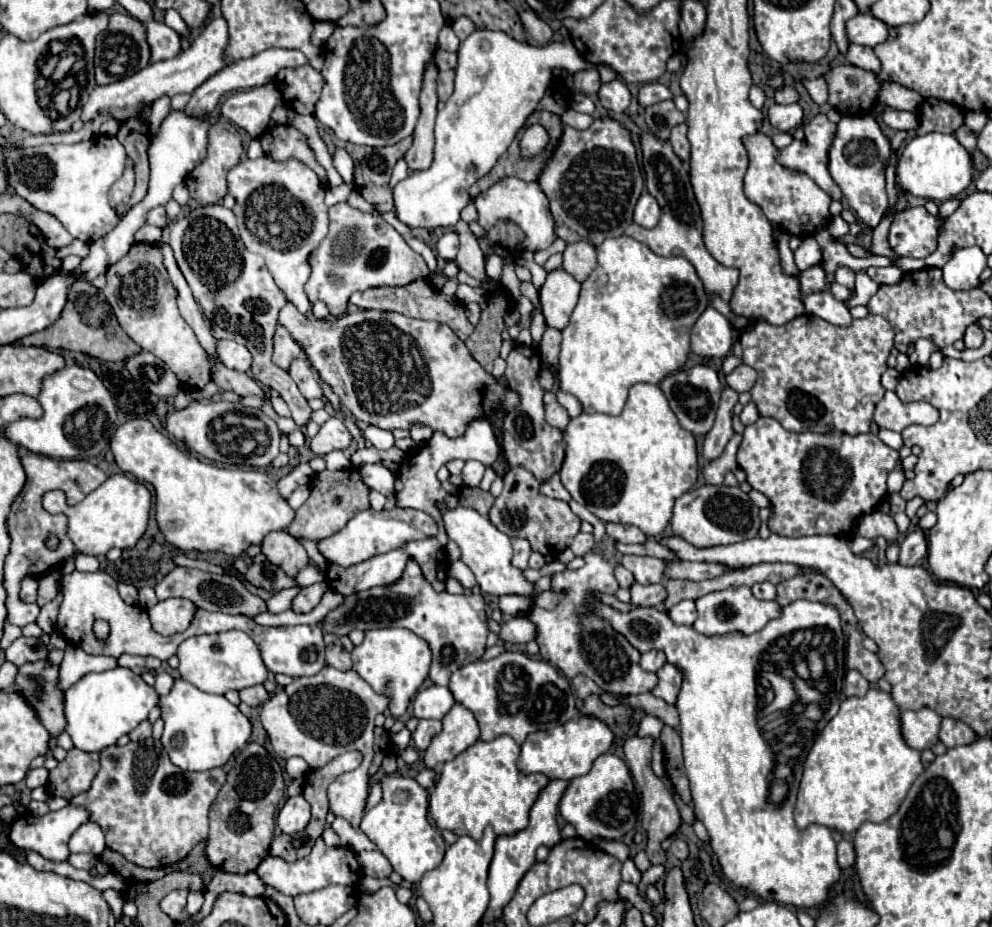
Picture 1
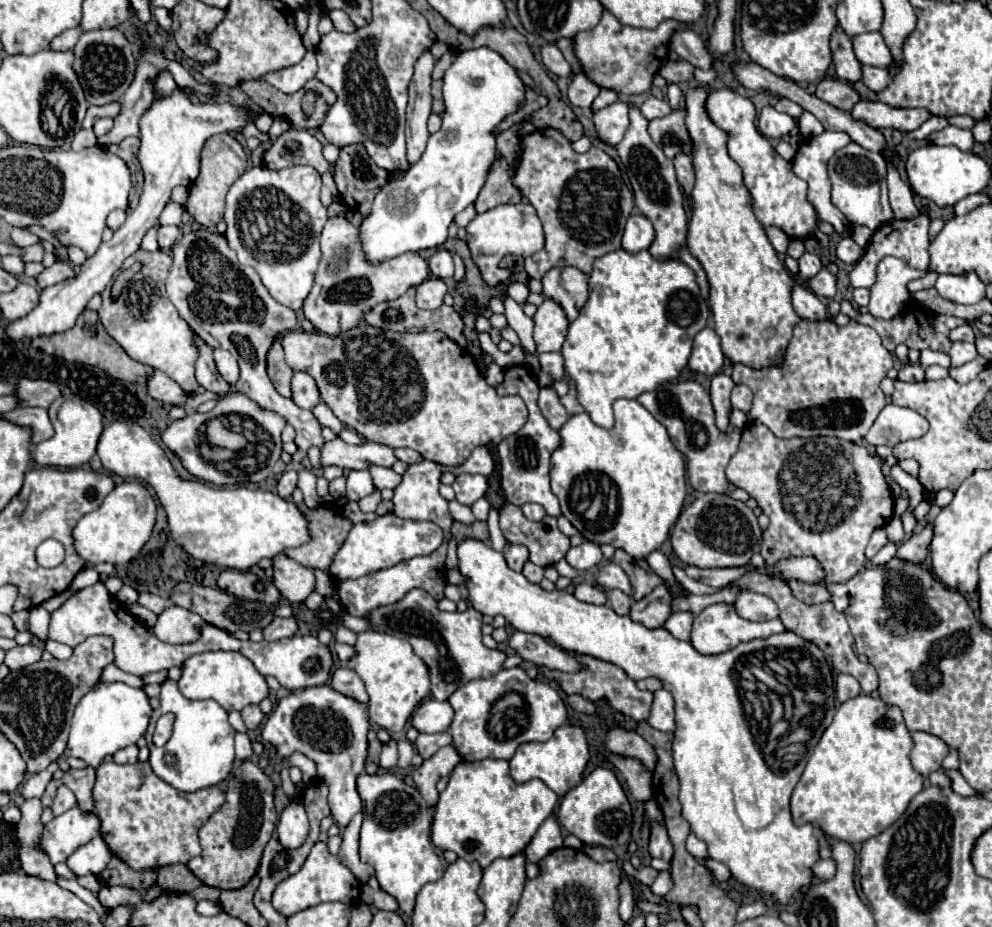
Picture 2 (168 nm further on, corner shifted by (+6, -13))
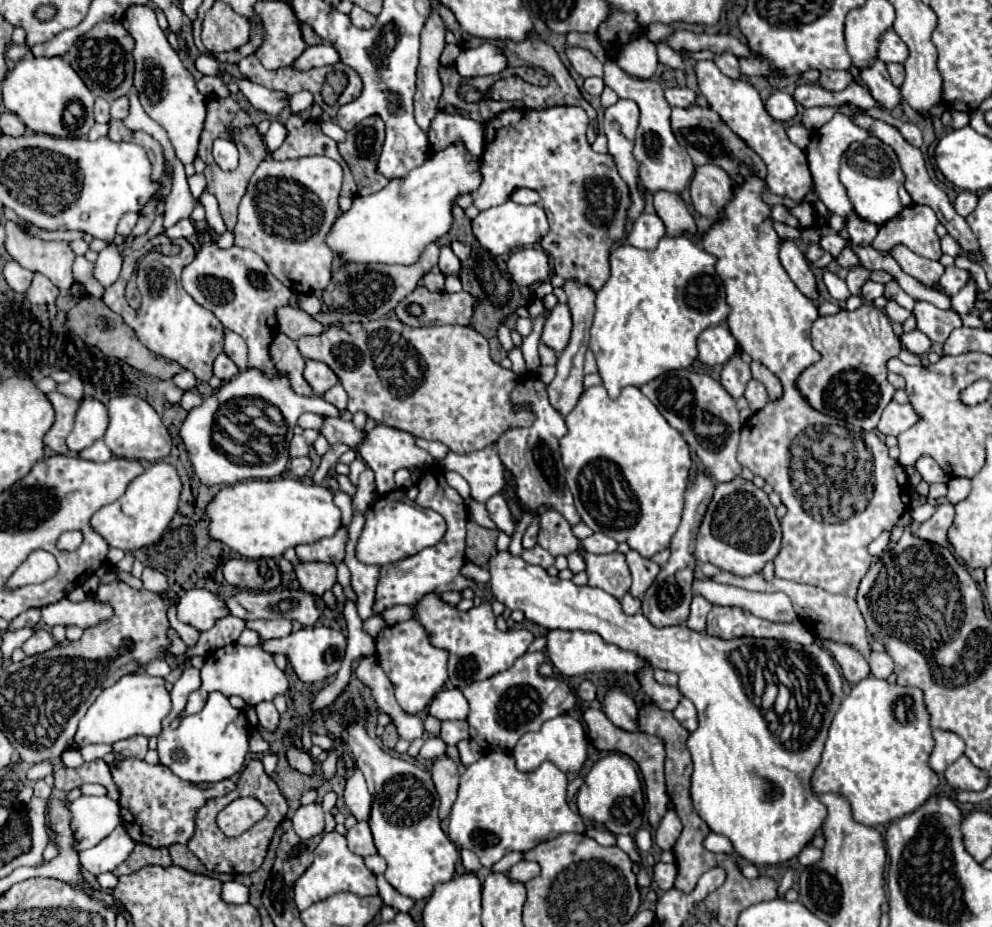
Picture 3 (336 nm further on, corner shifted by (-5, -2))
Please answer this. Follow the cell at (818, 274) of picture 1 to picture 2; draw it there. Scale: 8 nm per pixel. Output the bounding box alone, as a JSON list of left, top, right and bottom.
[808,268,836,298]

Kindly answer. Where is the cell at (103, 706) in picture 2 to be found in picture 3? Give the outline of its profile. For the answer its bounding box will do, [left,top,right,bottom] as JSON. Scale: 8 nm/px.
[75,671,171,747]

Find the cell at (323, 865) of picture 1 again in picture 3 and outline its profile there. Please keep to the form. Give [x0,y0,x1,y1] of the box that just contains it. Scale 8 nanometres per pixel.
[293,831,377,911]

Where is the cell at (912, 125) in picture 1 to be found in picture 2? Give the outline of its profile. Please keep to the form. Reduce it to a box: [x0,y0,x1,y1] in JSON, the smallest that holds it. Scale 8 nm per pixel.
[926,126,974,152]

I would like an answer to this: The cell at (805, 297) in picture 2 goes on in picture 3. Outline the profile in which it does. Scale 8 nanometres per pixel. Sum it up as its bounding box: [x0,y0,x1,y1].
[779,239,817,299]

